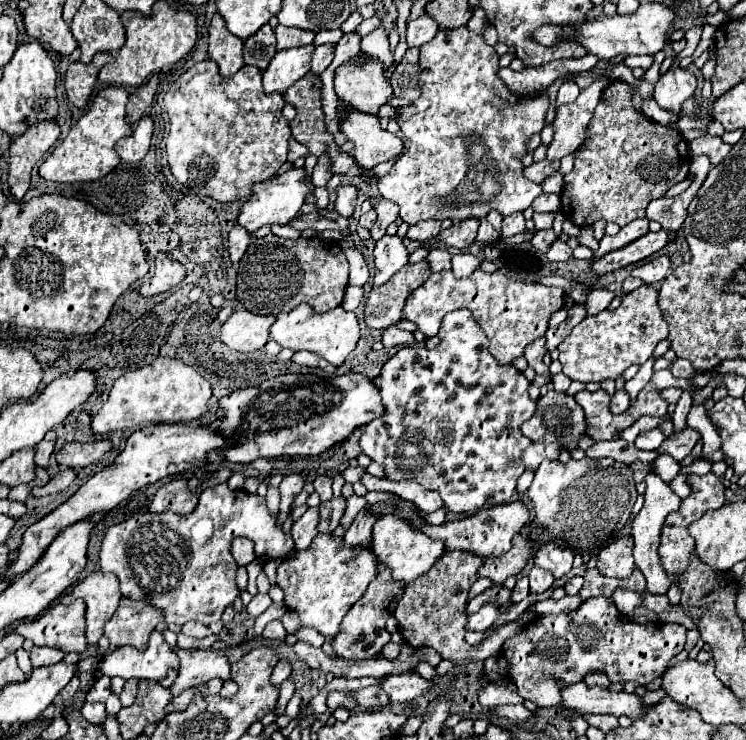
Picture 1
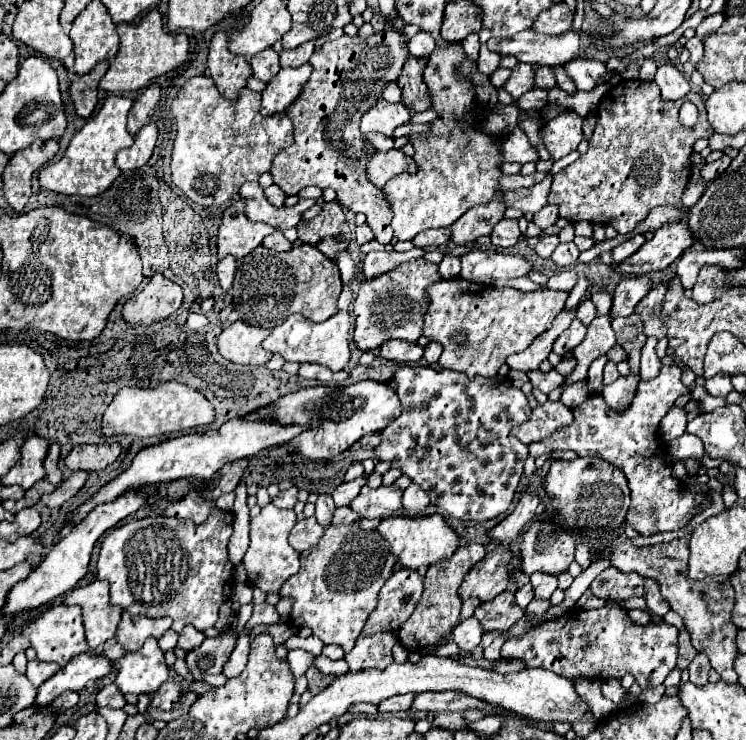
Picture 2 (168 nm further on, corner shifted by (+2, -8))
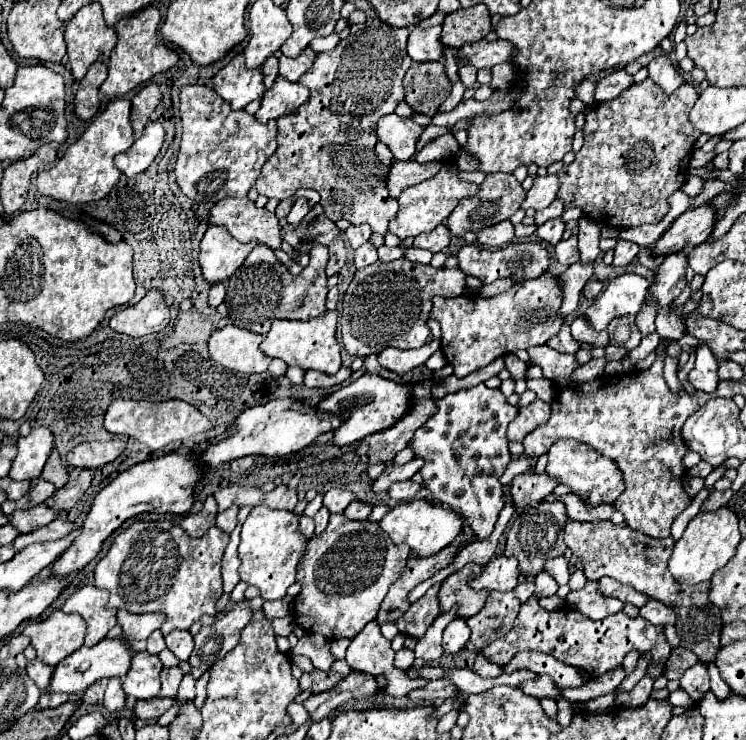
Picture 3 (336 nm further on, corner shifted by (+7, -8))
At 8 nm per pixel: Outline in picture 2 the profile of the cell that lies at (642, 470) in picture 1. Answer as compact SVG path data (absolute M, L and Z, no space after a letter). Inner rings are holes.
M676 363L664 365L660 377L638 385L636 397L624 413L614 413L612 409L608 409L602 395L588 397L582 405L572 410L574 421L562 427L562 431L555 431L550 439L532 443L528 447L530 455L538 459L546 451L571 450L580 457L606 459L606 463L624 471L628 479L628 487L632 491L632 503L626 521L632 529L636 529L644 537L658 531L682 529L690 521L694 507L702 503L704 493L682 491L682 483L678 479L672 479L672 467L668 465L666 447L656 445L660 419L670 411L670 407L680 395L688 393L680 377L682 377L682 369Z

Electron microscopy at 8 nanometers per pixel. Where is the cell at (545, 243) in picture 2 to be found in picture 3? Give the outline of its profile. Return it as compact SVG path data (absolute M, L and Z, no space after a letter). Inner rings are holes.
M555 217L555 219L539 225L539 227L535 229L535 235L537 235L537 239L541 239L541 241L545 241L545 243L549 243L549 245L557 245L557 243L561 241L563 231L565 231L563 219L561 219L561 217Z

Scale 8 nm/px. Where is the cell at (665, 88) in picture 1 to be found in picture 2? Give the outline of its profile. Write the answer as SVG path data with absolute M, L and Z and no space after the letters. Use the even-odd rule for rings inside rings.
M660 65L654 77L654 83L660 87L660 95L664 101L682 99L690 91L688 79L674 65Z

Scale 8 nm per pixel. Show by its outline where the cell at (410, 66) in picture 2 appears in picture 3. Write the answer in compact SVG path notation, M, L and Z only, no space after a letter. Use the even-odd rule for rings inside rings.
M427 61L427 63L413 63L411 69L405 75L405 101L423 115L435 115L439 113L441 103L451 93L451 81L445 75L443 83L443 71L445 67L439 61Z

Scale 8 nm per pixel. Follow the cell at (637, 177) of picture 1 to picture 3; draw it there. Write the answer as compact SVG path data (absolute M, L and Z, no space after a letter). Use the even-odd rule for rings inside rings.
M647 77L619 99L593 107L583 129L585 145L575 161L557 173L565 207L579 207L591 219L615 229L659 223L669 211L669 195L687 181L693 143L701 135L689 123L689 109L697 97L689 81L667 95Z

